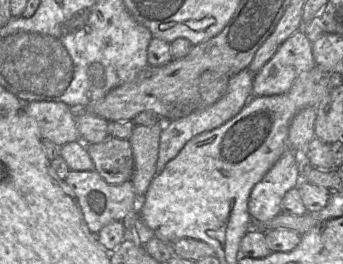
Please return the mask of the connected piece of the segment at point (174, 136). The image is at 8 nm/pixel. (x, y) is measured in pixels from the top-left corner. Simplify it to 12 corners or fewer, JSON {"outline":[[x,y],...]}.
{"outline":[[249,69],[226,94],[187,117],[165,121],[154,177],[191,138],[219,128],[254,97]]}

